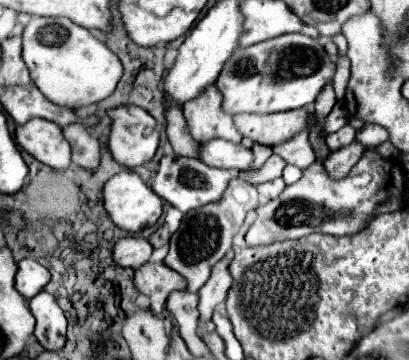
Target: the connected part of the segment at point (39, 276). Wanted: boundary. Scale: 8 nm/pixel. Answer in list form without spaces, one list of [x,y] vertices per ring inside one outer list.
[[[24,258],[18,262],[18,274],[16,274],[16,290],[24,298],[32,298],[38,292],[44,290],[44,286],[50,282],[50,272],[40,262],[32,258]]]

